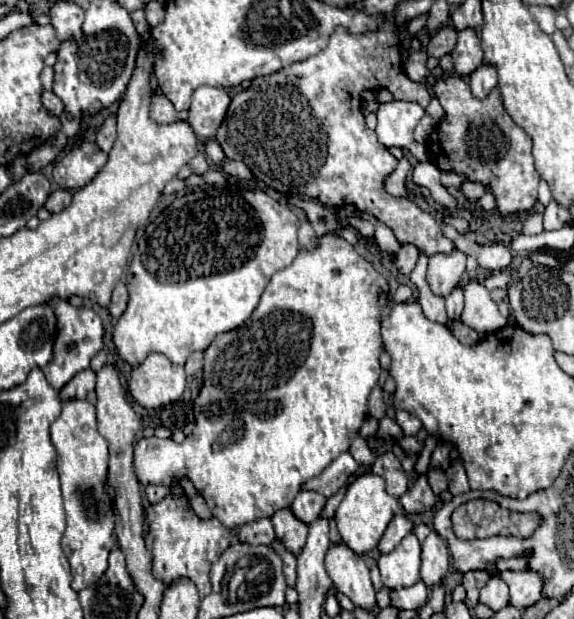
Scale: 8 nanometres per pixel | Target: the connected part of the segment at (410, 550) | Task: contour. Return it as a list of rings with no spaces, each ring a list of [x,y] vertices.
[[[413,532],[407,534],[393,552],[383,554],[379,558],[381,578],[389,590],[399,590],[417,584],[421,580],[419,566],[421,566],[421,544]]]

